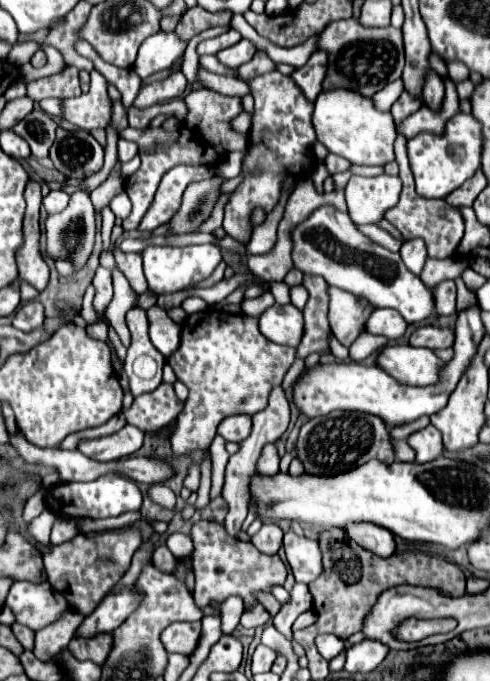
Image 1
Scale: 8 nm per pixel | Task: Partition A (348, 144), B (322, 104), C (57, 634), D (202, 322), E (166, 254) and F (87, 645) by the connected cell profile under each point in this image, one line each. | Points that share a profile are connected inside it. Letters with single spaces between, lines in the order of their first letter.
A B
C
D
E
F

